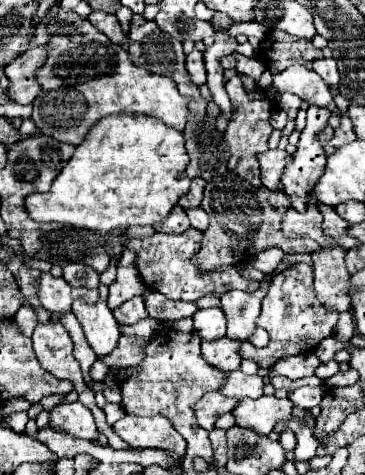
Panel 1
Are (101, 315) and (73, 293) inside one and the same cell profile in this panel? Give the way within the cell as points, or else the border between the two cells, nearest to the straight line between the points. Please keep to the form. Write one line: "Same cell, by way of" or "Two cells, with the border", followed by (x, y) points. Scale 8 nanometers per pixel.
Two cells, with the border (71, 311), (71, 305), (73, 304), (73, 301), (77, 300), (78, 298), (83, 298), (84, 300), (87, 300), (91, 303), (97, 302), (99, 299)

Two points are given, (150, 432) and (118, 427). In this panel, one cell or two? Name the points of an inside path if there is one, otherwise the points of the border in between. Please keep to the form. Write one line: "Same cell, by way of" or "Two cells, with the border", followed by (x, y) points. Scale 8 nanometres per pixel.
Same cell, by way of (147, 434), (129, 424)

